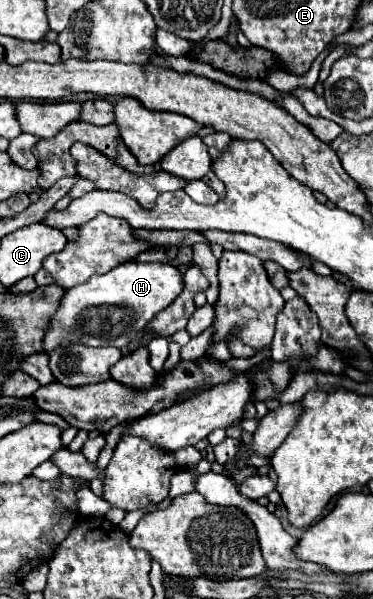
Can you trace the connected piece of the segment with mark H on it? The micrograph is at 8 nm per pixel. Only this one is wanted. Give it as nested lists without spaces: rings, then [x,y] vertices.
[[[126,262],[126,264],[120,264],[106,274],[92,276],[88,282],[66,290],[66,294],[60,300],[60,306],[58,306],[56,314],[50,320],[48,332],[44,336],[44,350],[52,352],[54,348],[66,346],[66,344],[72,344],[72,342],[94,346],[94,348],[116,346],[116,348],[122,350],[180,292],[182,292],[182,274],[172,264],[160,264],[160,262],[148,262],[148,264],[146,262]]]

